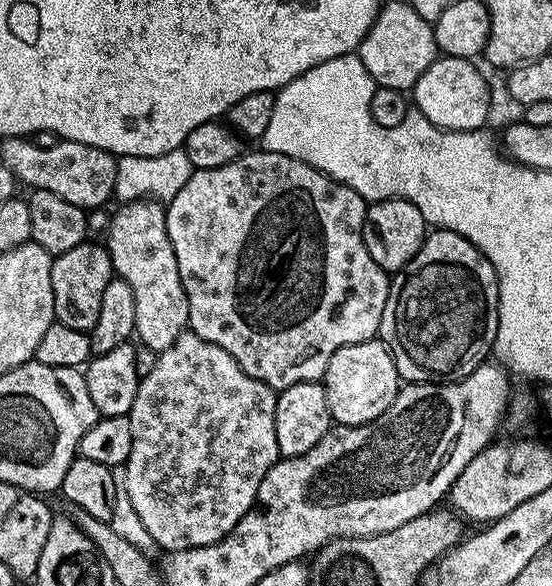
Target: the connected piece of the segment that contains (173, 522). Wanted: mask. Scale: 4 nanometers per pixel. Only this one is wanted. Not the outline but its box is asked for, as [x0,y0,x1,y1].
[125,329,281,552]

